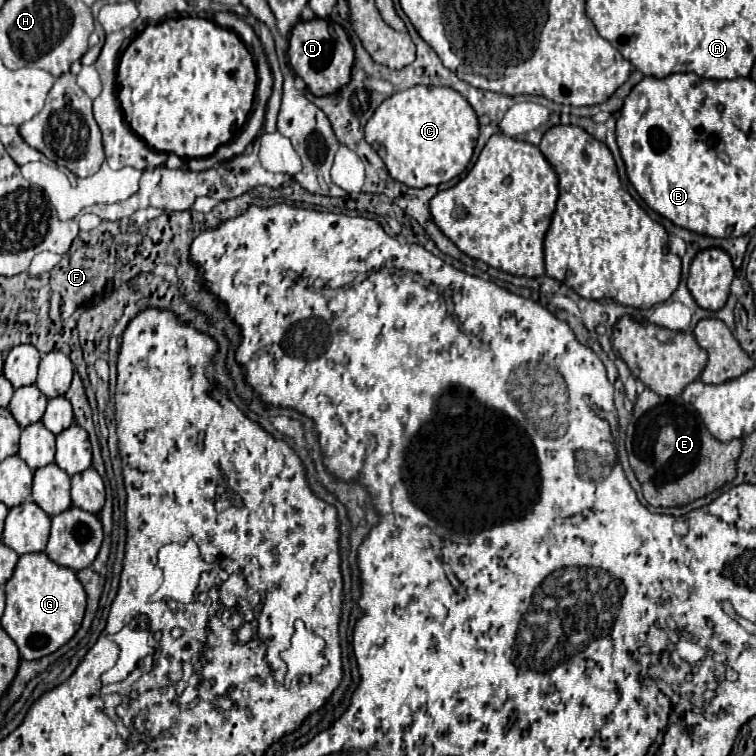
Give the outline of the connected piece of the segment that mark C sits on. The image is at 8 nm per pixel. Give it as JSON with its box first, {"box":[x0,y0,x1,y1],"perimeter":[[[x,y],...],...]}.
{"box":[366,85,479,189],"perimeter":[[[414,85],[388,97],[366,123],[366,141],[384,161],[392,179],[424,189],[458,177],[472,159],[479,121],[470,103],[450,87]]]}

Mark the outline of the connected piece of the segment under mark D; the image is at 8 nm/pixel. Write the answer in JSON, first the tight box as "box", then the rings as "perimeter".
{"box":[290,19,354,97],"perimeter":[[[314,19],[314,21],[298,21],[290,33],[290,67],[294,73],[306,83],[308,91],[316,97],[332,95],[344,89],[350,81],[352,65],[354,65],[354,49],[348,41],[346,31],[332,21]]]}

